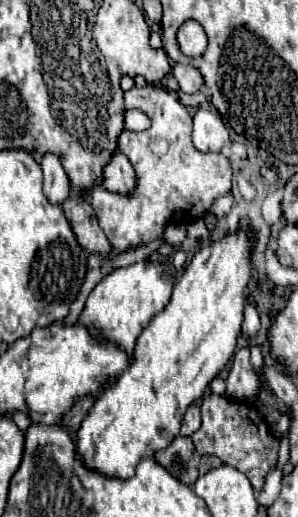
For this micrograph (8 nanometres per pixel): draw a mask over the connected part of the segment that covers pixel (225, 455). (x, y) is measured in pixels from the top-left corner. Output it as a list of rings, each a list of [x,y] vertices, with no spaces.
[[[206,393],[202,399],[202,425],[198,433],[194,433],[192,441],[200,455],[216,455],[222,463],[242,471],[256,491],[262,489],[266,475],[276,465],[278,445],[280,441],[272,435],[262,413],[248,403],[228,399],[226,395]]]

